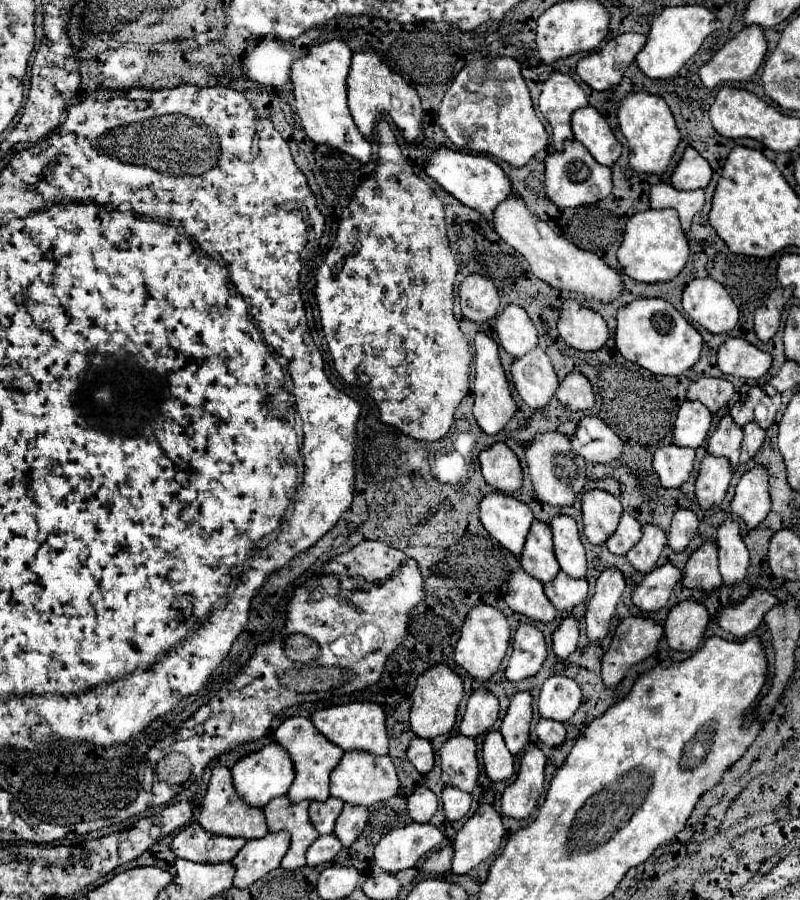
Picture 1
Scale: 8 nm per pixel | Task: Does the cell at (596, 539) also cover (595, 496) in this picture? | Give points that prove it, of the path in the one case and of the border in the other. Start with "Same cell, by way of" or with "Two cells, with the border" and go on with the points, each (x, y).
Same cell, by way of (592, 517)

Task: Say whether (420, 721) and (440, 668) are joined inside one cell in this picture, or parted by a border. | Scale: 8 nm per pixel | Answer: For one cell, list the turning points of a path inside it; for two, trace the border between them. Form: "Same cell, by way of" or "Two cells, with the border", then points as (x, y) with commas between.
Same cell, by way of (444, 697)

